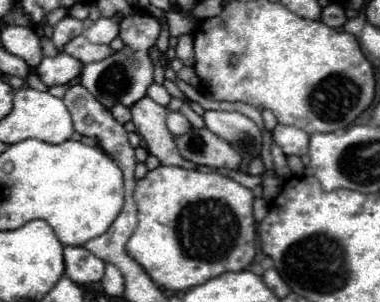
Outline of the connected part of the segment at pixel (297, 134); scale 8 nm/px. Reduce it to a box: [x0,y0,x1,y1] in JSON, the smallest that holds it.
[273,124,309,156]

